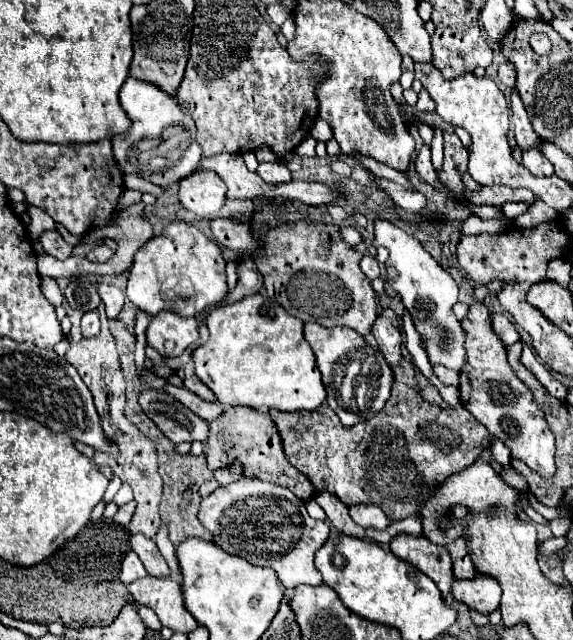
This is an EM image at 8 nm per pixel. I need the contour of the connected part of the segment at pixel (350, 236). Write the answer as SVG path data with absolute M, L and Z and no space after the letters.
M347 226L350 228L341 228L341 236L344 241L346 241L351 246L356 246L363 241L361 234L355 228L351 228L352 226Z

